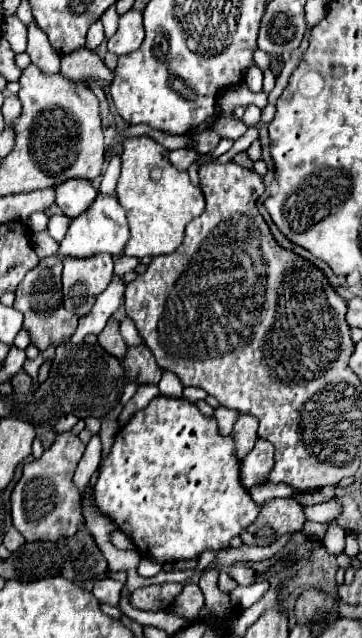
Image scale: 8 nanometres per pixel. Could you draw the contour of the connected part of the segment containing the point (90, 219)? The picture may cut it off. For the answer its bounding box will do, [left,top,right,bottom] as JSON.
[59,196,129,258]

